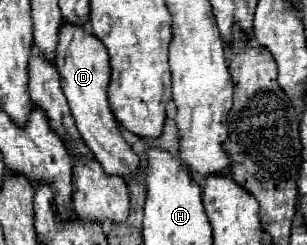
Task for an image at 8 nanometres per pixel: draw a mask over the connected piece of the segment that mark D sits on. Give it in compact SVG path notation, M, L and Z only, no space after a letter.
M68 21L60 23L58 29L58 45L56 45L56 59L54 65L60 73L62 91L70 103L72 117L76 119L76 127L80 131L80 137L94 153L94 159L104 167L108 175L134 175L138 171L138 155L130 151L130 145L124 141L114 113L108 105L106 87L110 79L110 63L108 63L108 51L100 43L100 39L90 33L84 25L74 25Z

